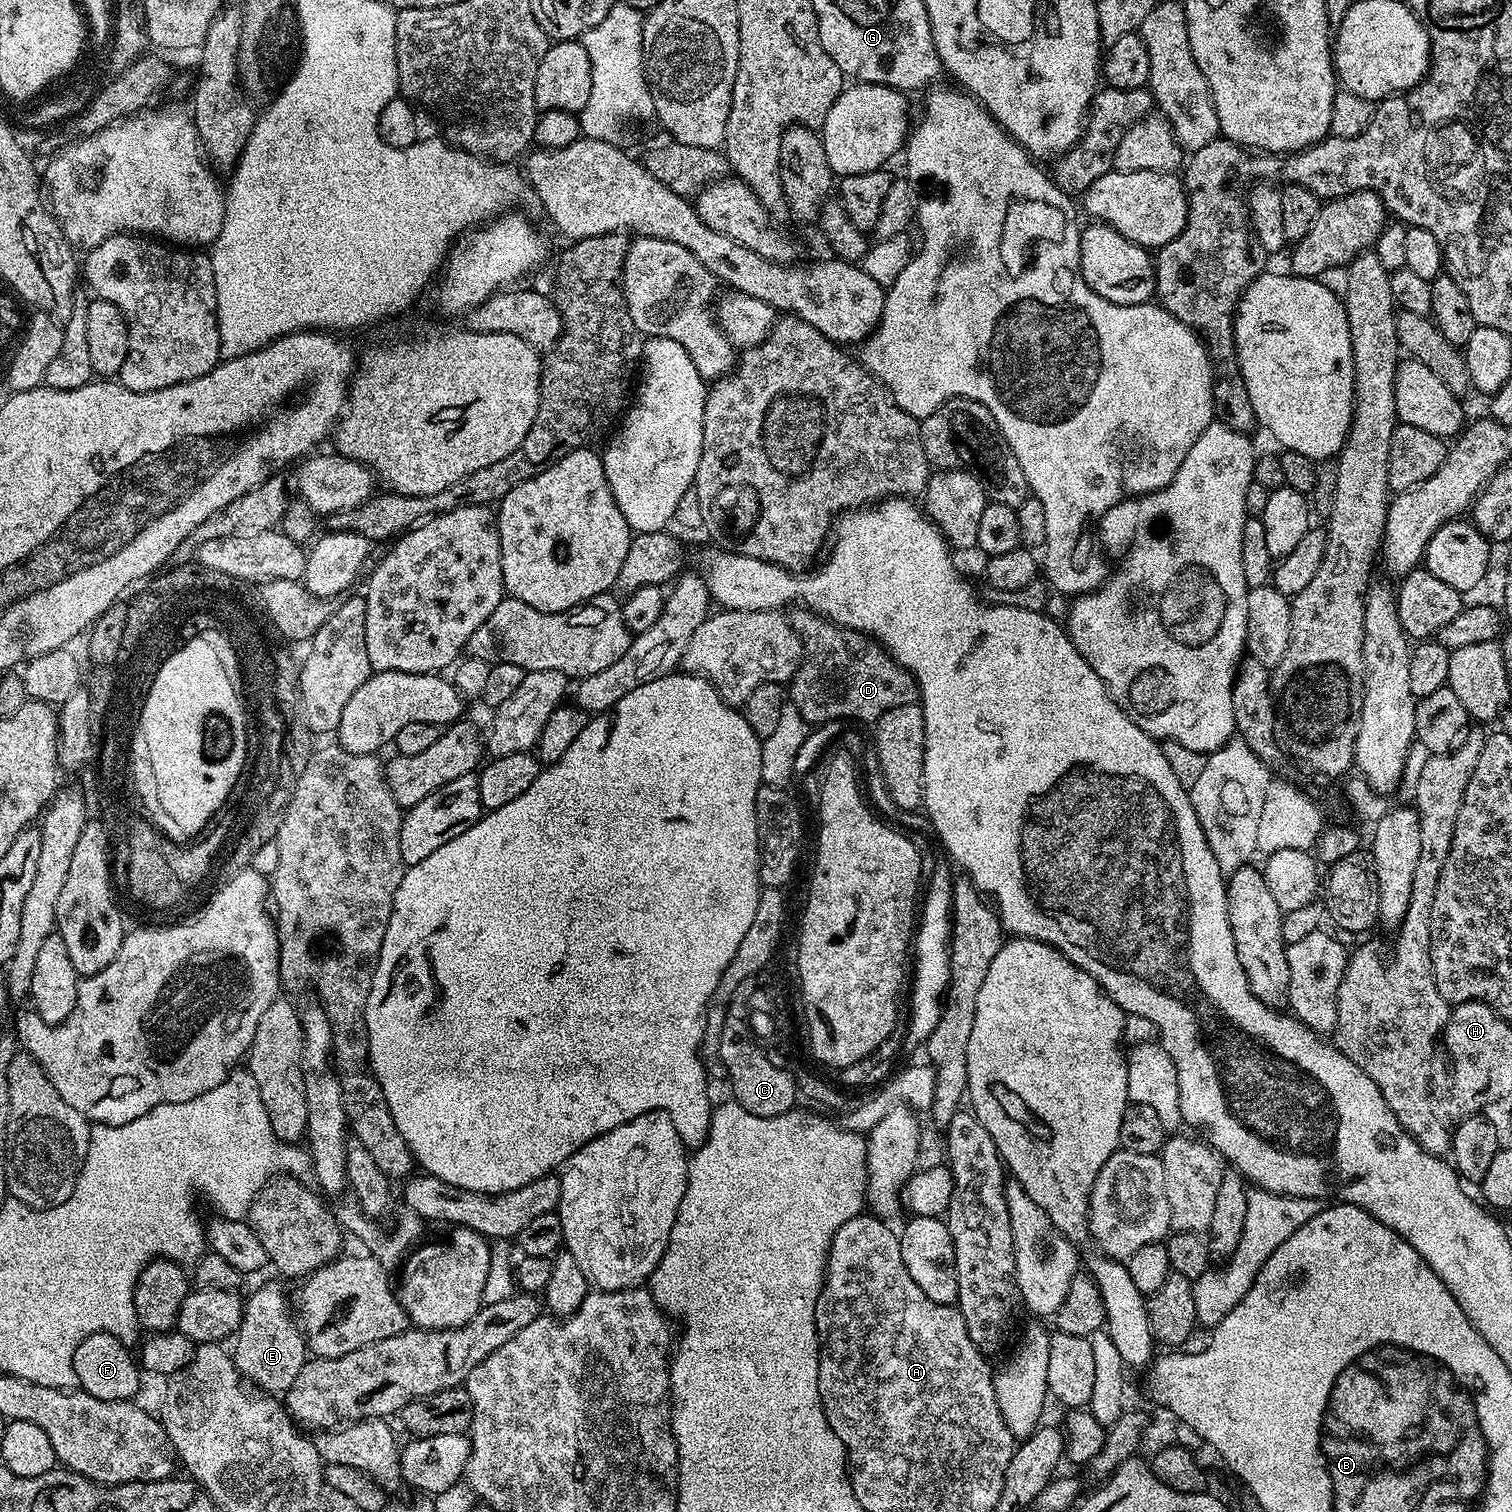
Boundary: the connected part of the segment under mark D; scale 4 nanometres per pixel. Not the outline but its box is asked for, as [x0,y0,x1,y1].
[790,606,918,726]

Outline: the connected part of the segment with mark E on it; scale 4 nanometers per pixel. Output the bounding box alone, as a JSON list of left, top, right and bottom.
[234,1284,309,1394]

